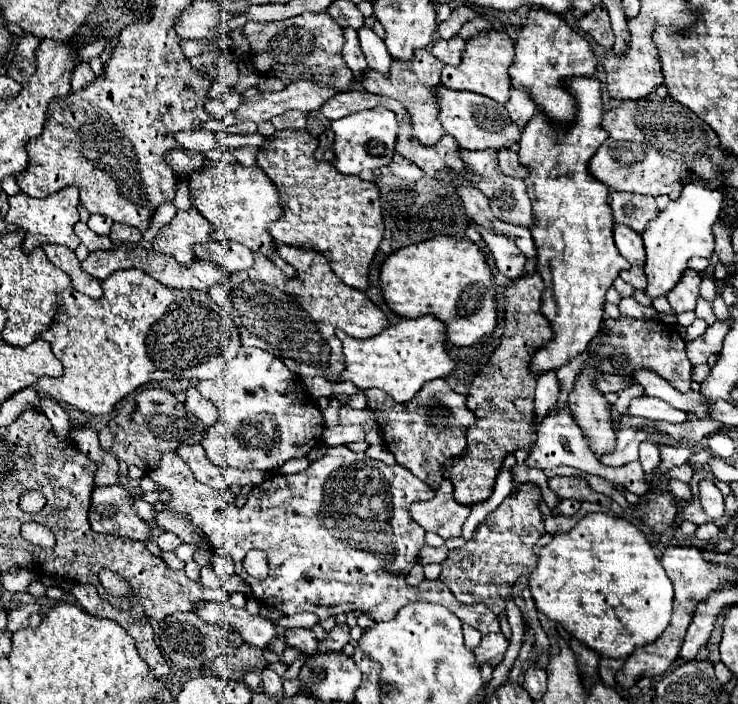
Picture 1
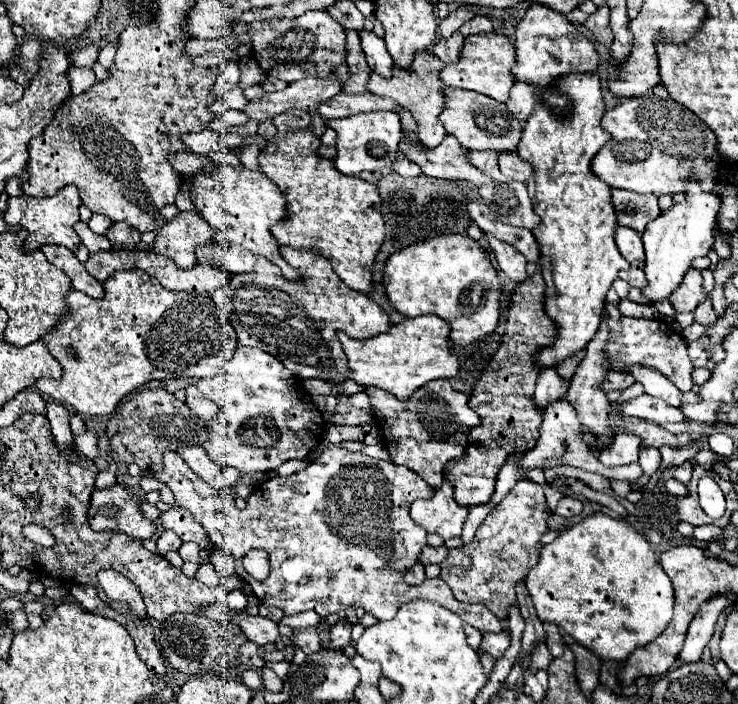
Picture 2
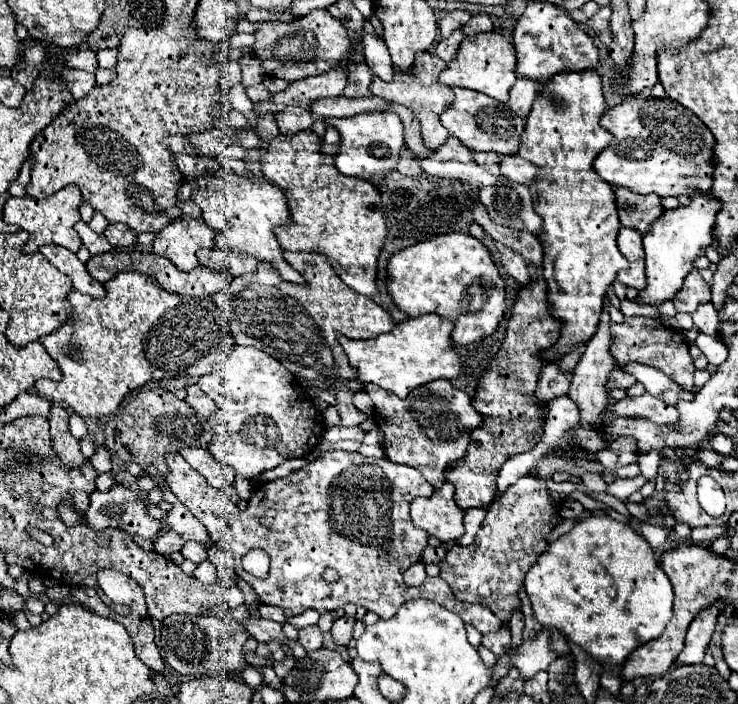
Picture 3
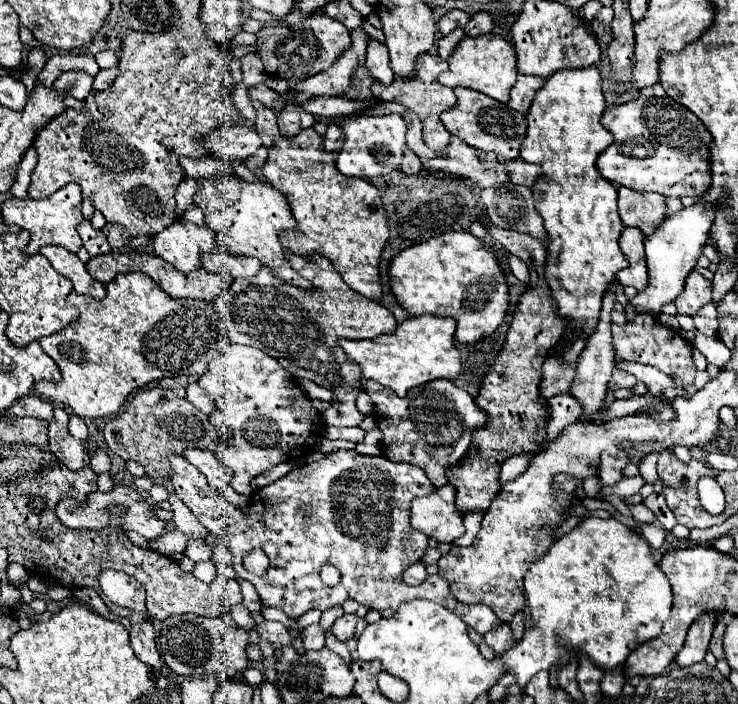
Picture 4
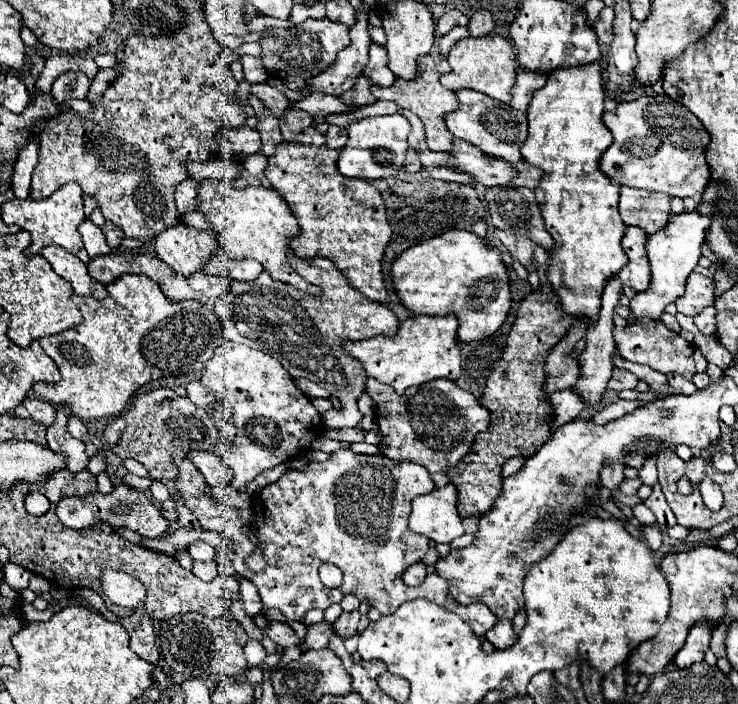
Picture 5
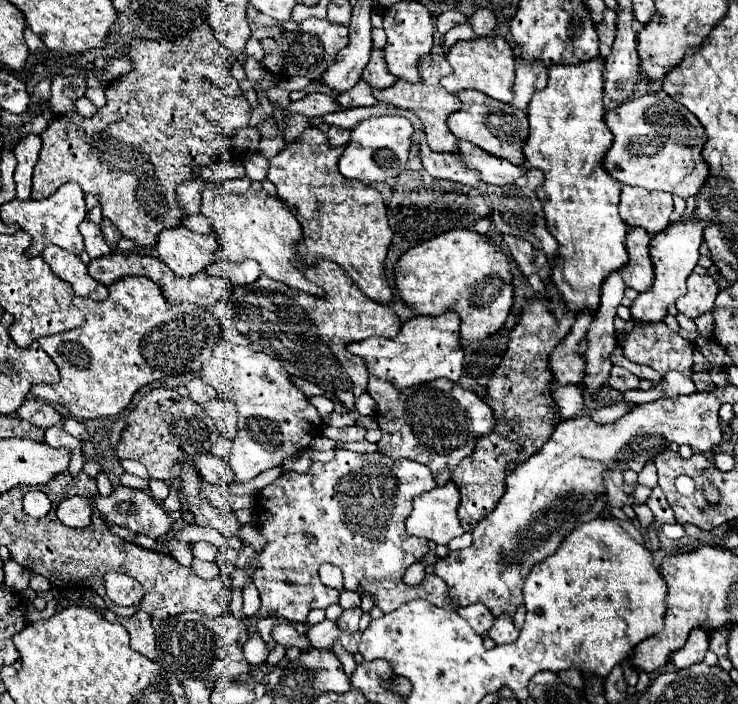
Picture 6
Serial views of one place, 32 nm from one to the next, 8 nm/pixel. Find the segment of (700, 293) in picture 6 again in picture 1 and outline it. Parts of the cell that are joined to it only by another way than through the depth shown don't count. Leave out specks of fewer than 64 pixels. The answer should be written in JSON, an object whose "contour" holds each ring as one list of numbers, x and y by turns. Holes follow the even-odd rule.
{"contour":[[686,268,682,272,680,282,666,294,666,298,668,298,668,302,676,314,686,312,686,310,694,310,696,302,700,298,700,276,698,276,698,272]]}

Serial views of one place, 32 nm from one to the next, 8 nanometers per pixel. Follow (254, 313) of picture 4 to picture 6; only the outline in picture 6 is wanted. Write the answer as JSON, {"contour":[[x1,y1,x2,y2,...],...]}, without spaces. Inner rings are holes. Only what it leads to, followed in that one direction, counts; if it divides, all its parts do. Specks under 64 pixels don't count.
{"contour":[[338,264,332,266,334,268,328,270,320,268,320,278,326,278,320,284,328,290,334,288,334,292,326,292,322,298,304,294,262,274,252,284,236,284,232,294,216,304,214,314,222,326,224,340,256,348,256,352,264,352,280,360,290,374,298,372,300,378,326,386,328,392,332,392,348,408,360,394,366,392,368,372,364,362,346,350,346,344,370,336,394,338,400,332,400,320,388,306,368,300,368,296,364,296,364,292,346,278,348,274]]}

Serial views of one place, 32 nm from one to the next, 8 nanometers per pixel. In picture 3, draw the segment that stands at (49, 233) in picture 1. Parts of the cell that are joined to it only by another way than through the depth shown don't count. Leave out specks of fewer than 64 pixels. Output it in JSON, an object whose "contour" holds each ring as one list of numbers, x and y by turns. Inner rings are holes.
{"contour":[[74,184,58,190,56,194,48,196,48,198,42,198,42,200,36,200,30,196,10,198,4,206,4,222,16,224,16,226,28,230,30,238,24,244,24,252,36,252,44,244,60,244,60,246,76,252,82,246,80,236,74,230,74,224,80,220,80,212,78,212,80,204,82,204,82,196]]}

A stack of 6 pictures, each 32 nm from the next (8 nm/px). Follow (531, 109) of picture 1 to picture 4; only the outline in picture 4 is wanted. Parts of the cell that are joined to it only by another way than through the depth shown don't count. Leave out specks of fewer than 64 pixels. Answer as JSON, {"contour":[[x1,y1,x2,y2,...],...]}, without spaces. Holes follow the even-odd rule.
{"contour":[[518,76,516,84,510,90,510,102,508,106,512,110,518,110,520,114,526,114,536,90,540,90,544,86,544,80,538,80,538,76]]}

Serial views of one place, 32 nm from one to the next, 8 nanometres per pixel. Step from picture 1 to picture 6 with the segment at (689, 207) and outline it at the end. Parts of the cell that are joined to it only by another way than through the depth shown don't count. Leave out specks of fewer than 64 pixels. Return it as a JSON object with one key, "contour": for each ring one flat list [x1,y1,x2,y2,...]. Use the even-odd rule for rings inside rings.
{"contour":[[694,214,690,216,680,216,676,222,672,222,668,228,664,228,662,232,654,234,650,240,650,258,652,258,652,266,654,266,654,284,650,290,638,294,632,300,632,320,634,324,654,324,654,322,662,322,664,316,668,314,668,306,674,304,680,296,684,296,686,292,686,278,690,276,690,272,694,270,694,266,698,264,700,258,700,244,702,244,702,232,708,226,708,220,702,220]]}

